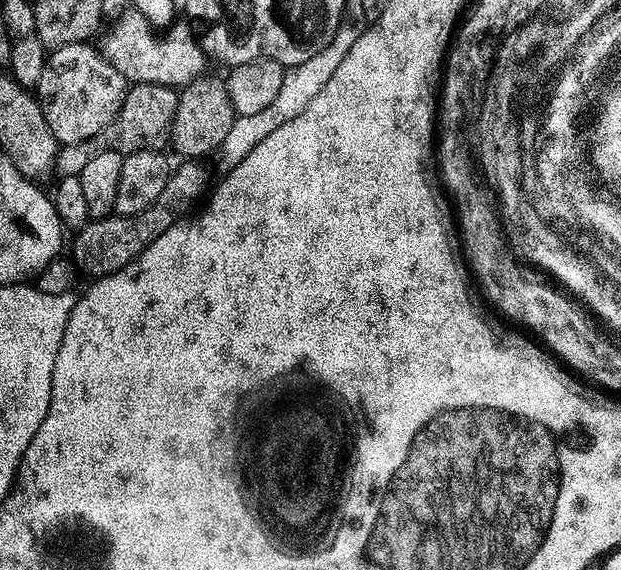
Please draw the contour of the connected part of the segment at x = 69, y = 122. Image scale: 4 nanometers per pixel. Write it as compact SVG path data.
M85 42L67 44L55 49L47 57L45 68L42 70L40 81L35 84L34 92L42 106L42 114L46 114L46 126L50 126L57 145L63 146L81 144L83 140L95 141L96 135L106 130L110 122L114 122L114 118L124 104L124 96L128 93L129 87L129 81L125 80L122 74L118 74L118 70L114 70L110 62L106 62L91 43Z

